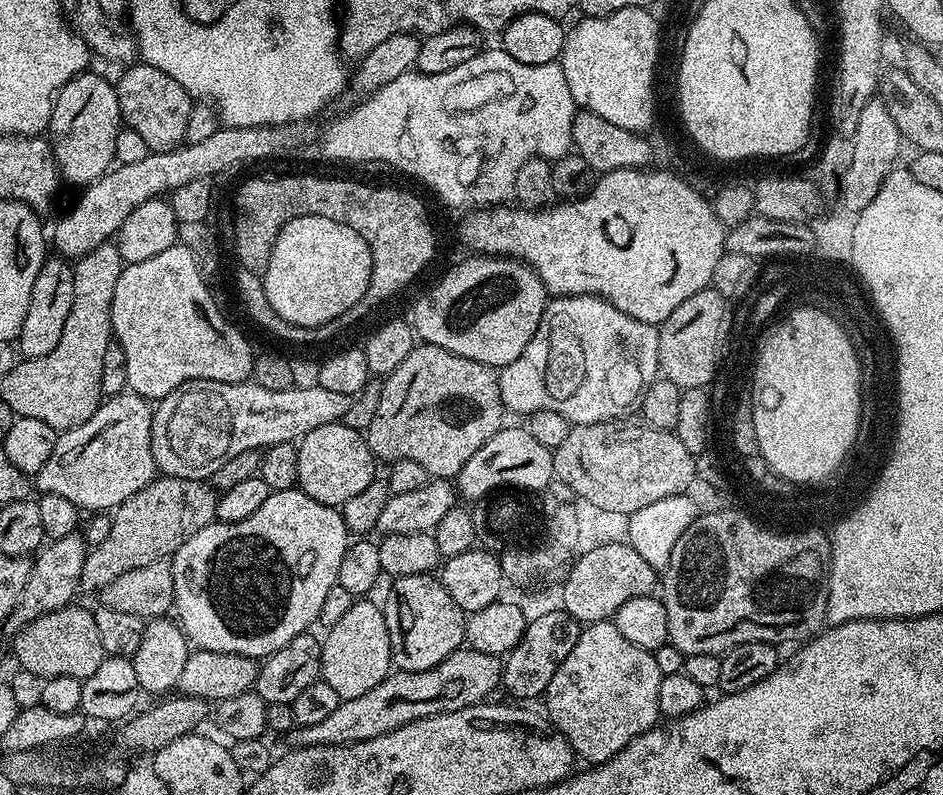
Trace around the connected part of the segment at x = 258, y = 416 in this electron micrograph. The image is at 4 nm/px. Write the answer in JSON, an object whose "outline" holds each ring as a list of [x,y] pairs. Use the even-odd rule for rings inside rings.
{"outline":[[[191,380],[182,382],[170,394],[166,394],[155,405],[152,413],[150,446],[154,454],[157,473],[186,478],[187,480],[207,481],[230,458],[242,454],[242,450],[255,452],[263,450],[269,444],[291,444],[300,437],[318,430],[318,426],[334,424],[345,419],[352,408],[353,397],[337,394],[335,390],[321,388],[312,382],[309,388],[293,386],[290,390],[266,390],[254,382],[227,384],[213,380]]]}

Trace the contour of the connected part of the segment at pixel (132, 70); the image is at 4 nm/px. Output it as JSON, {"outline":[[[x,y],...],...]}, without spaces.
{"outline":[[[143,62],[133,63],[121,72],[115,85],[123,127],[142,134],[149,152],[169,152],[184,144],[194,103],[187,90],[178,86],[170,74],[162,74],[162,70]]]}

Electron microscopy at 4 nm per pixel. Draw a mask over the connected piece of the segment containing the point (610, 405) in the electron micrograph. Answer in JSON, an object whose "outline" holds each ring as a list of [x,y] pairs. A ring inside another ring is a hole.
{"outline":[[[557,296],[544,307],[542,322],[534,330],[534,338],[526,342],[526,350],[499,369],[500,393],[509,413],[554,410],[562,414],[569,425],[597,424],[627,417],[632,407],[641,403],[644,391],[660,372],[660,330],[657,325],[630,318],[601,296]]]}

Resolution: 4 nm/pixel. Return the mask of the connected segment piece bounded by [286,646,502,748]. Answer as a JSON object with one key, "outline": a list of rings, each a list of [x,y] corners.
{"outline":[[[462,646],[457,652],[452,652],[438,666],[430,666],[430,670],[418,670],[417,672],[393,671],[374,690],[366,690],[359,698],[341,700],[338,706],[334,706],[332,713],[323,722],[314,722],[314,726],[301,724],[293,727],[287,733],[286,740],[292,748],[313,748],[319,744],[357,744],[363,740],[376,738],[387,732],[392,732],[398,726],[406,726],[415,720],[430,718],[438,714],[446,714],[454,710],[462,710],[471,704],[478,704],[489,699],[488,696],[495,688],[502,684],[502,660],[499,656],[482,654],[469,646]]]}

